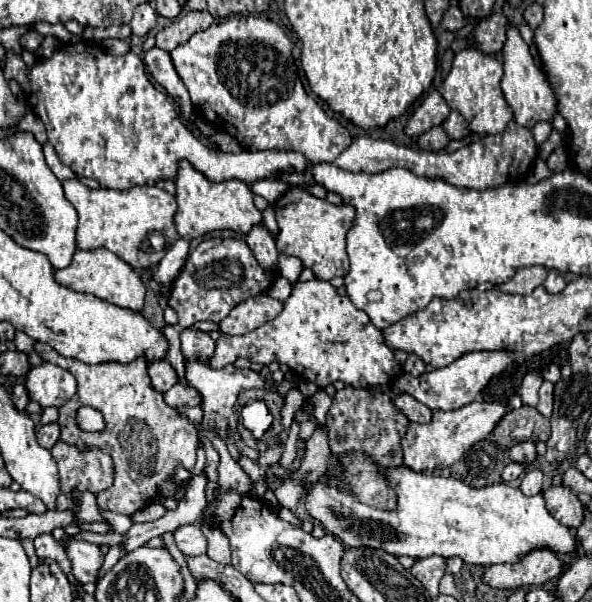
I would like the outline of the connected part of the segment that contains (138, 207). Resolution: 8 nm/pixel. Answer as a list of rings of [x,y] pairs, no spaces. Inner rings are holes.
[[[65,180],[63,188],[65,196],[67,198],[71,196],[69,200],[75,202],[79,214],[77,246],[83,250],[103,246],[113,254],[117,254],[127,264],[131,264],[133,268],[149,268],[151,264],[157,264],[165,256],[167,248],[171,248],[179,238],[173,224],[177,202],[165,190],[159,190],[155,186],[133,186],[129,190],[107,190],[107,188],[93,190],[81,184],[79,180]],[[153,236],[161,236],[163,246],[155,248],[151,244]]]

